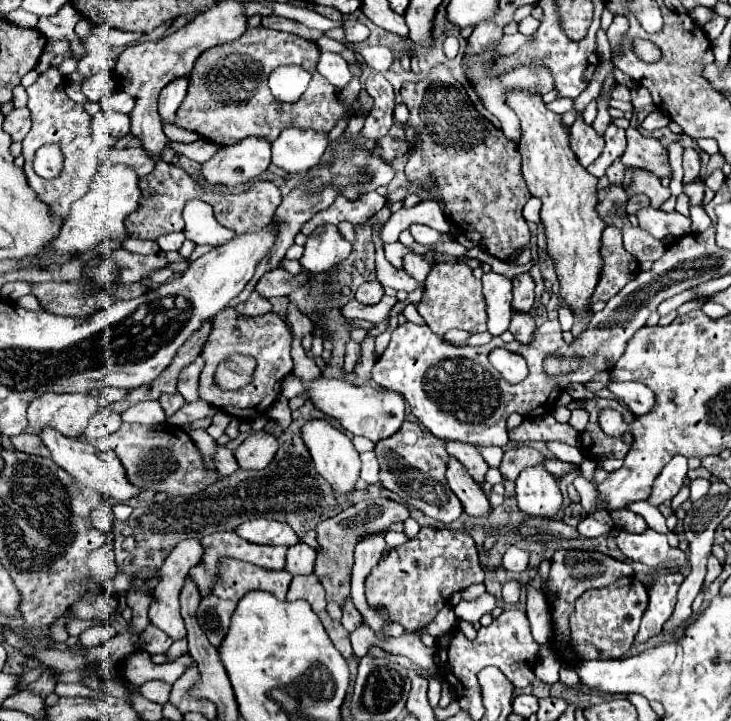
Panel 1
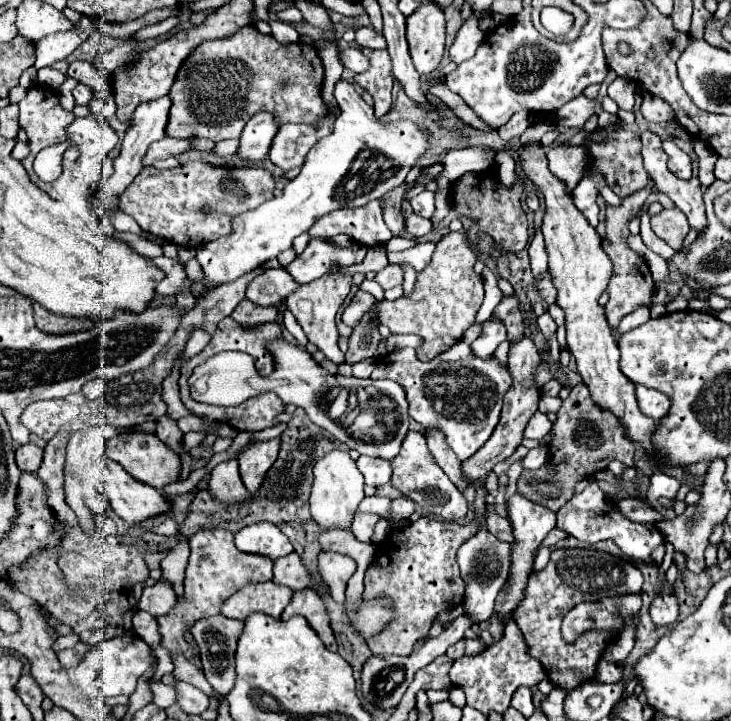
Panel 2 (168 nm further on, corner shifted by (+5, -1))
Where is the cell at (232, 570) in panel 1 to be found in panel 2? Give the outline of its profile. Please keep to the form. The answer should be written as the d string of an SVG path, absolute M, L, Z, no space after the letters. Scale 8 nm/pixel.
M273 580L243 586L243 590L237 590L227 602L223 602L221 614L229 616L229 618L245 620L247 614L259 610L259 612L265 612L269 616L279 618L283 608L291 600L291 594L293 592L287 590L287 586L279 586Z

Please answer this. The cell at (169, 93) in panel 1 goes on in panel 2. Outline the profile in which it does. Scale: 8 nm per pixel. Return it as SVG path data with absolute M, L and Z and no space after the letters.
M163 96L163 98L157 98L157 100L151 100L149 104L141 104L137 106L135 114L133 114L133 122L131 126L127 128L127 134L123 138L123 146L121 146L121 154L113 160L115 164L115 170L113 174L101 184L99 188L99 194L101 194L101 200L103 204L107 206L109 214L117 210L117 204L119 204L119 194L123 194L123 190L127 190L127 186L135 180L135 176L139 174L139 170L143 168L141 166L141 158L143 154L147 152L147 146L159 138L165 136L165 126L167 126L167 118L169 118L169 108L171 108L171 100L169 96Z

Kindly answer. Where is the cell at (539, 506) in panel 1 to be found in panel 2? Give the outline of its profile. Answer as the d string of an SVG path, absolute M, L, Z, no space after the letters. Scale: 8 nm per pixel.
M515 492L509 498L507 510L509 510L509 518L511 518L511 524L513 524L515 544L513 544L513 562L511 562L509 582L503 588L503 592L497 596L497 602L495 602L495 612L499 614L501 620L507 620L511 616L511 612L517 608L517 604L523 600L523 590L525 590L525 584L527 584L527 576L533 570L533 552L537 550L537 546L541 544L541 540L555 528L555 516L557 516L547 506L531 502L527 496L519 494L519 492Z

